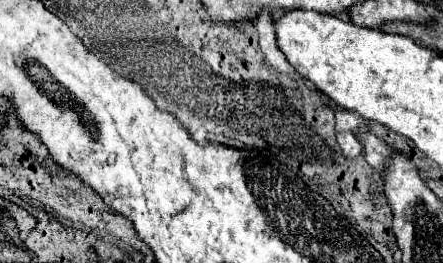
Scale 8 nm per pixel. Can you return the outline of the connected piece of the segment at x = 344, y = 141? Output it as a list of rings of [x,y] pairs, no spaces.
[[[337,133],[337,143],[341,145],[341,149],[343,149],[343,155],[345,157],[357,157],[363,149],[361,149],[361,143],[359,143],[359,139],[353,135],[353,133]]]

